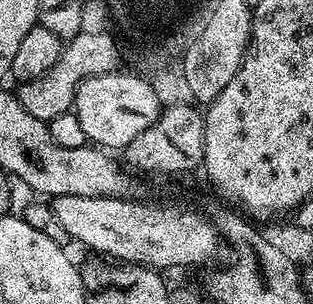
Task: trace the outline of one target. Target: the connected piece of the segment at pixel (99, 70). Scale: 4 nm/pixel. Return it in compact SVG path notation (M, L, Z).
M107 31L101 34L78 33L76 37L70 38L64 44L57 63L53 63L53 67L49 67L45 75L18 86L17 96L21 107L25 107L29 115L34 115L37 119L48 123L57 119L57 115L72 112L75 91L80 83L90 77L114 73L120 68L119 45L110 35L111 33Z

